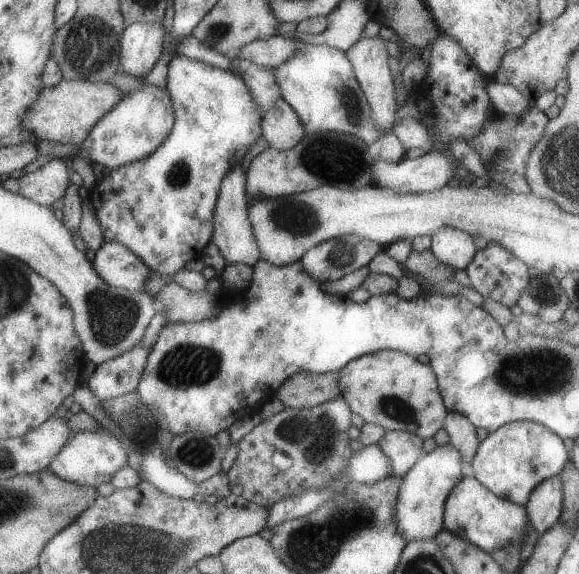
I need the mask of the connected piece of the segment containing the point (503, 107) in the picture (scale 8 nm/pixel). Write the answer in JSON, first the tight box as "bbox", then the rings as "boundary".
{"bbox":[485,78,533,115],"boundary":[[[487,78],[485,89],[499,115],[521,115],[533,106],[530,96],[521,95],[512,85],[499,83],[493,78]]]}

